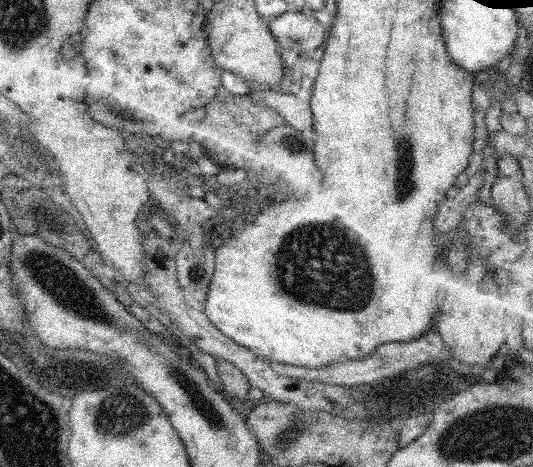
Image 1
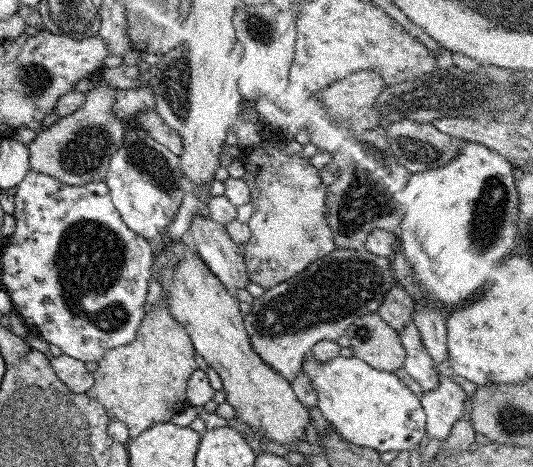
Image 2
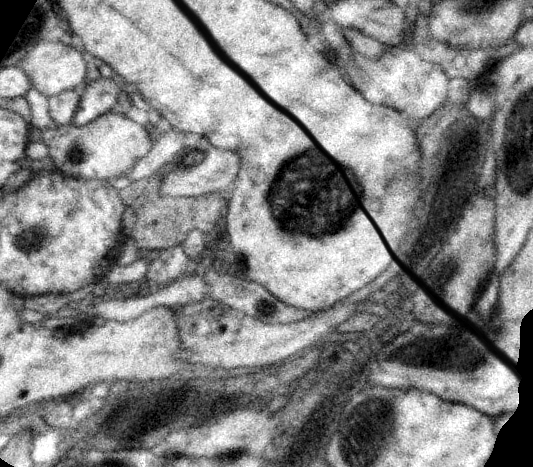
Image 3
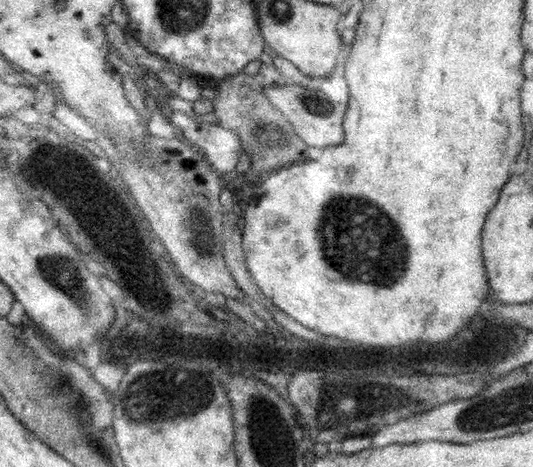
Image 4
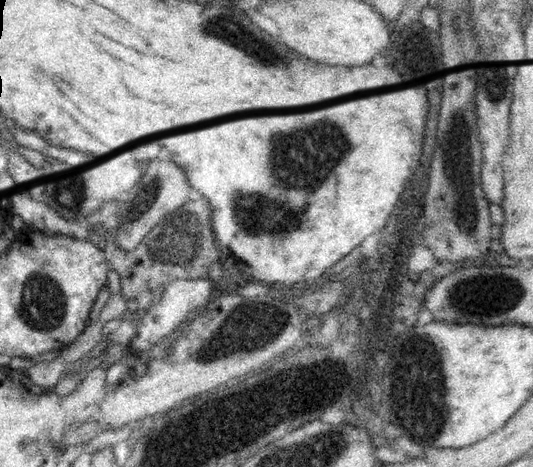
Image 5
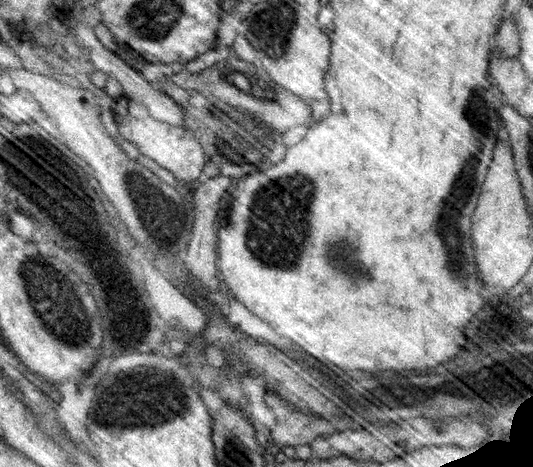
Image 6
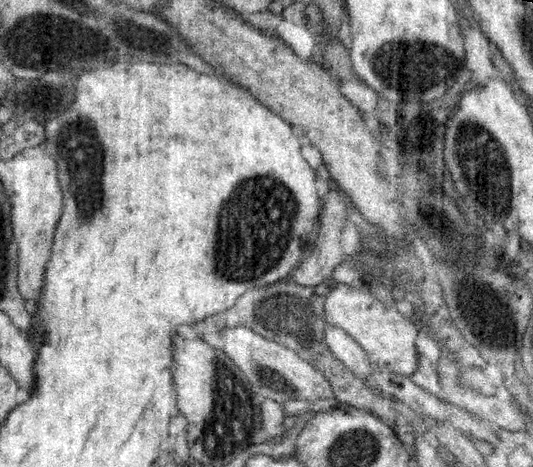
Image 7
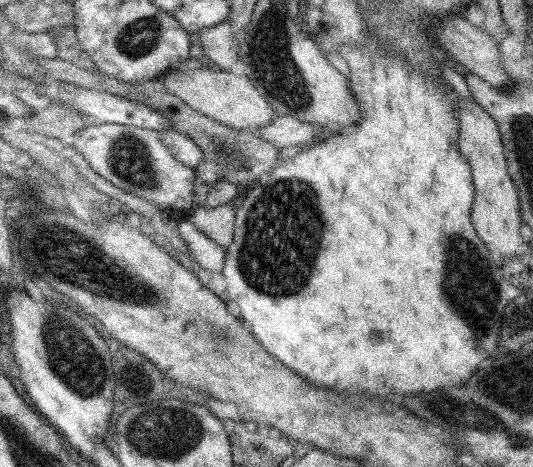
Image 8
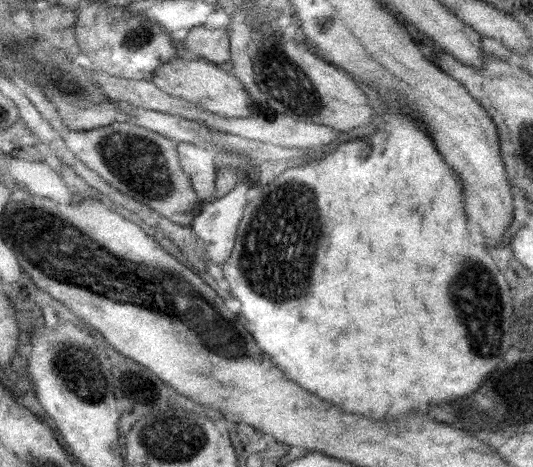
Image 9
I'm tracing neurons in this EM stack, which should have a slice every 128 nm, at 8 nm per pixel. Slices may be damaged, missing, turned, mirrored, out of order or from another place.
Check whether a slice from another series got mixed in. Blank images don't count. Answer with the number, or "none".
2

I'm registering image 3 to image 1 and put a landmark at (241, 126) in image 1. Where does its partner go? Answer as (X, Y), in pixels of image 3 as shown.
(162, 189)

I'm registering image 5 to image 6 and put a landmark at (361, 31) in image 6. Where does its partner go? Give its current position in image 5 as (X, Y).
(97, 125)

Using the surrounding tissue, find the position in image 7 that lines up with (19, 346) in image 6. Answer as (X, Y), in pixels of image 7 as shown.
(532, 144)

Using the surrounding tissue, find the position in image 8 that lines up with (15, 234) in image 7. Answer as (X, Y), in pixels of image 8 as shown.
(513, 184)

